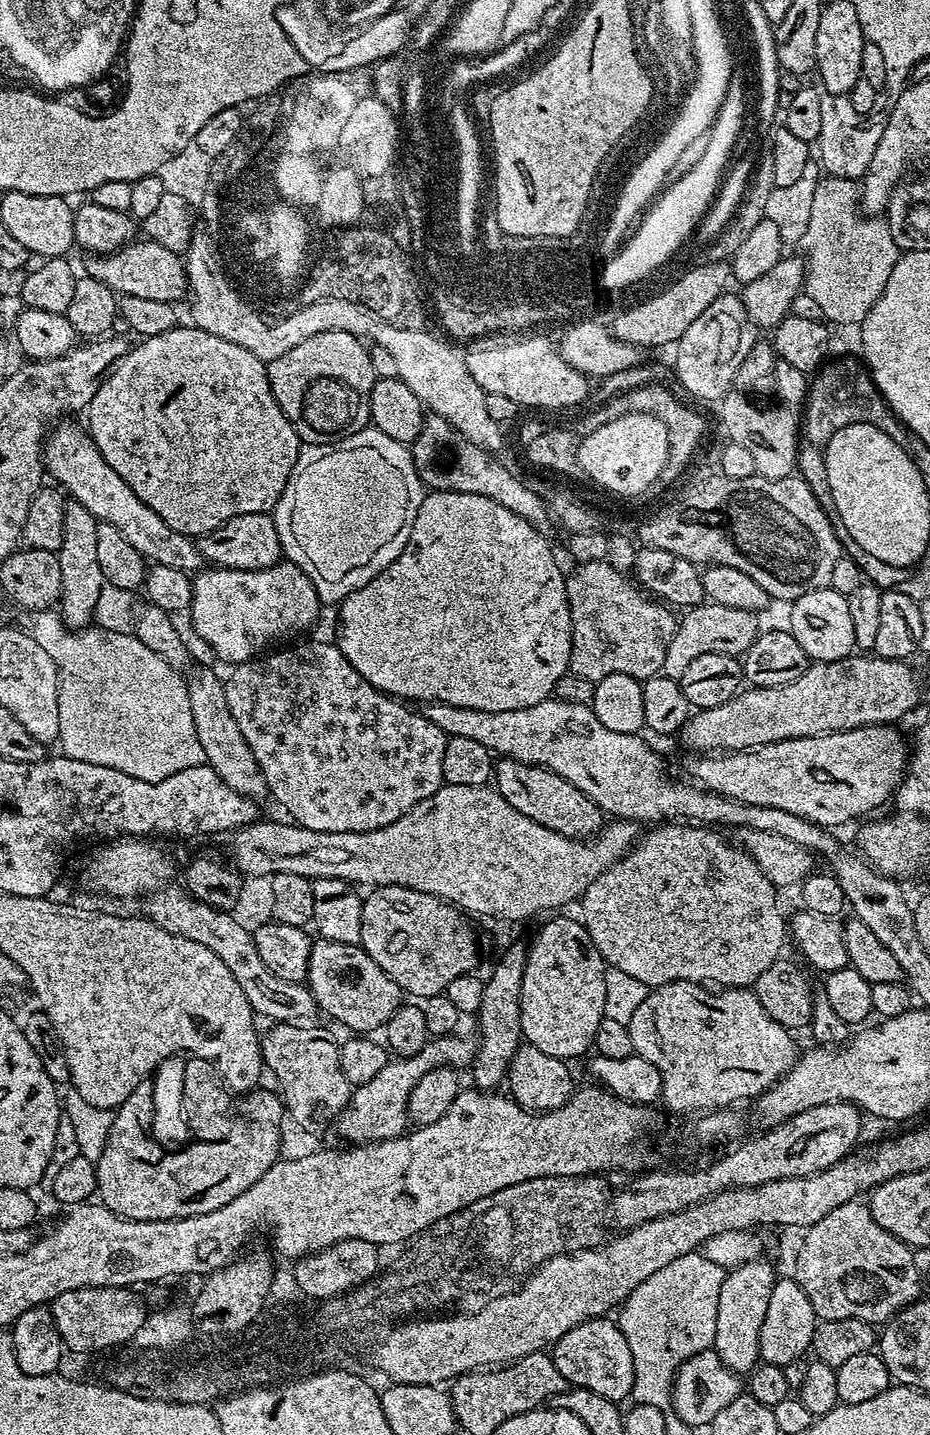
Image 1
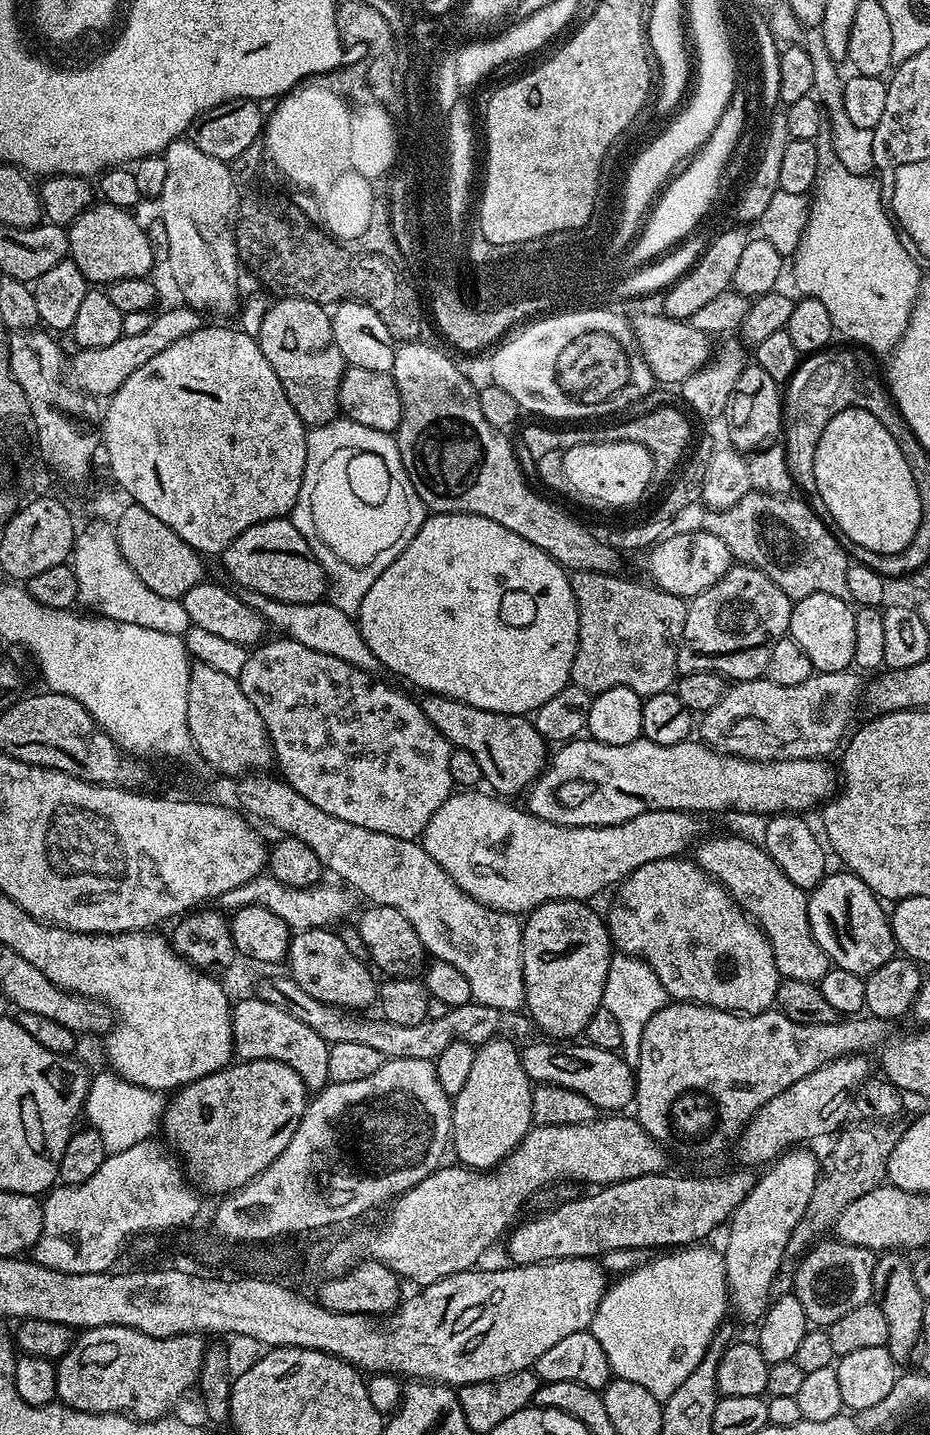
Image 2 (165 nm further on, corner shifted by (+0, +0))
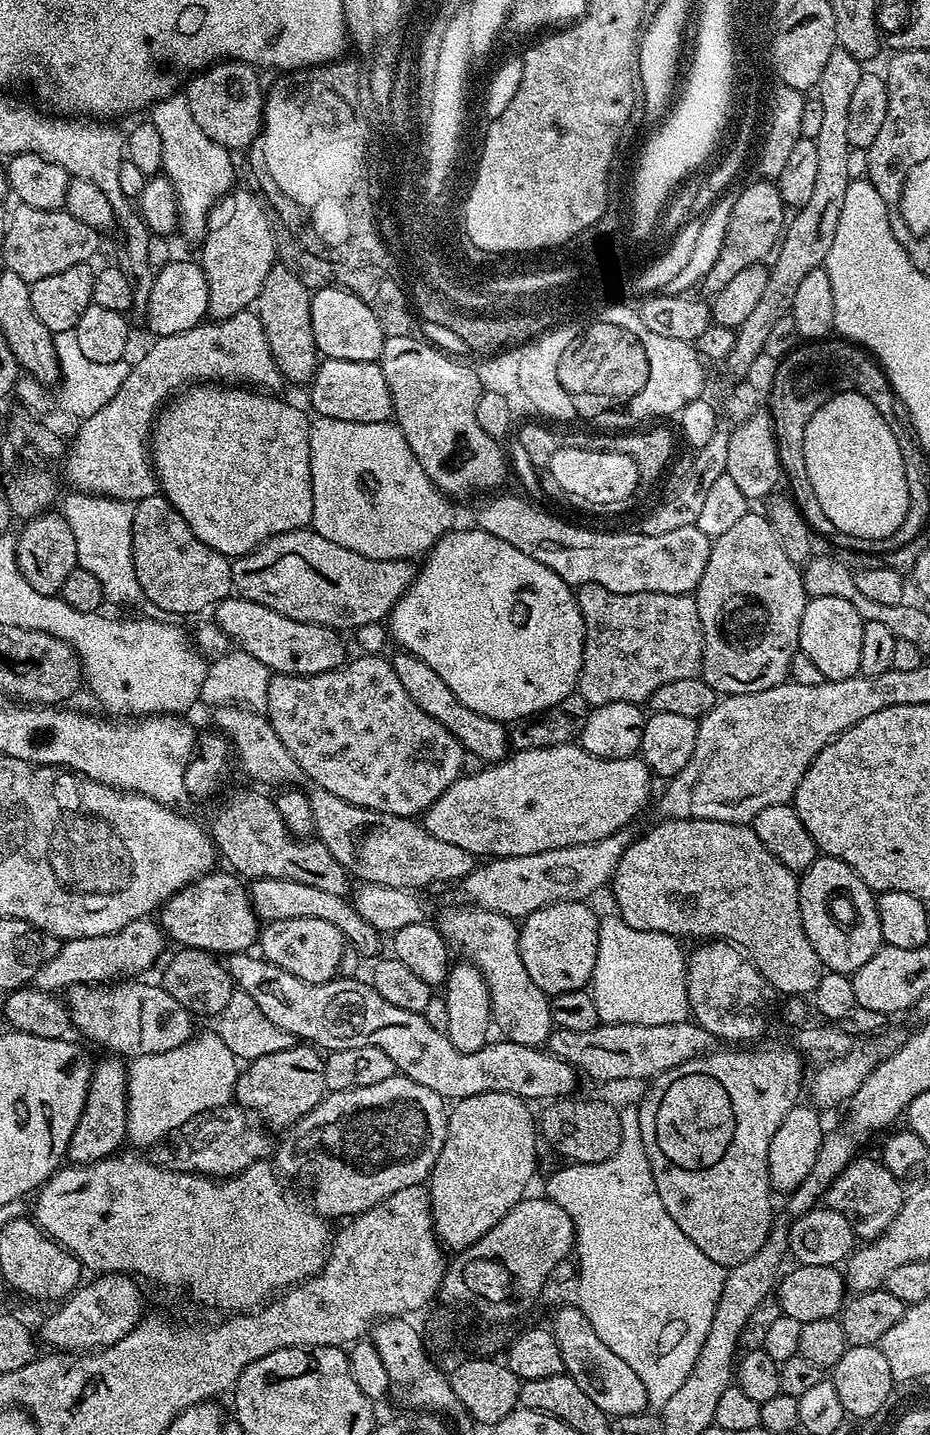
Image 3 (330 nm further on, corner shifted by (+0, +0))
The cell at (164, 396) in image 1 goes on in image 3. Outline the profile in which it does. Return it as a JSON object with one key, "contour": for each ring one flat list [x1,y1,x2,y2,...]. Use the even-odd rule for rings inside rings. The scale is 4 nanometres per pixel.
{"contour":[[197,382,161,411,150,437,159,491,186,518,190,530,218,554,245,556,278,534,307,528,314,514,310,474,310,420,300,408,252,386]]}

